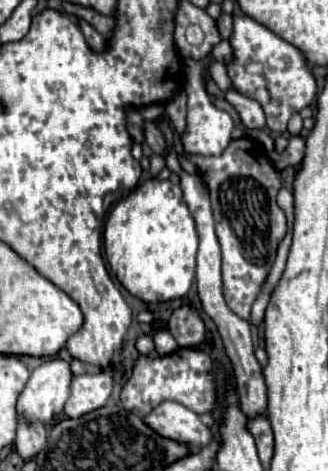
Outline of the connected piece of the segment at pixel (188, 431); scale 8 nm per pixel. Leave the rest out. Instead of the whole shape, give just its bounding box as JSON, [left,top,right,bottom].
[144,400,212,448]

